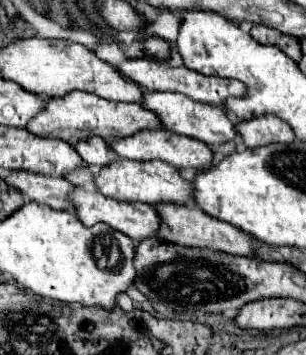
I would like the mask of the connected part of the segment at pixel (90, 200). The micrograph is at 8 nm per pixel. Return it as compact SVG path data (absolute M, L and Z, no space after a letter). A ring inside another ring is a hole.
M77 187L73 193L71 193L71 199L77 207L77 217L81 219L83 225L95 225L95 223L107 223L109 227L125 233L127 237L131 237L133 241L143 241L147 237L157 237L159 233L159 225L161 225L161 219L159 219L159 213L153 205L147 205L147 203L123 203L123 201L113 201L101 193L89 193L81 187Z

